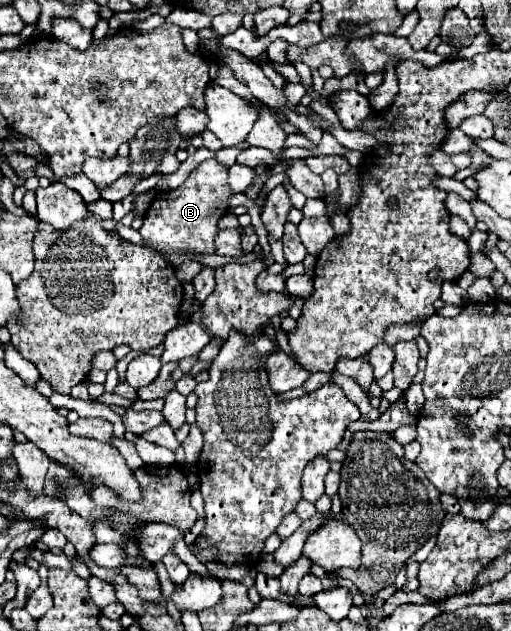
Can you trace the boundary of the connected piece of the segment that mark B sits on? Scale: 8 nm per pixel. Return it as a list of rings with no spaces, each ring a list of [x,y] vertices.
[[[216,158],[204,160],[180,188],[168,192],[168,196],[156,197],[144,215],[140,234],[160,252],[194,250],[196,254],[214,254],[218,220],[228,212],[230,196],[234,196],[234,192],[228,184],[228,166],[220,164]]]

